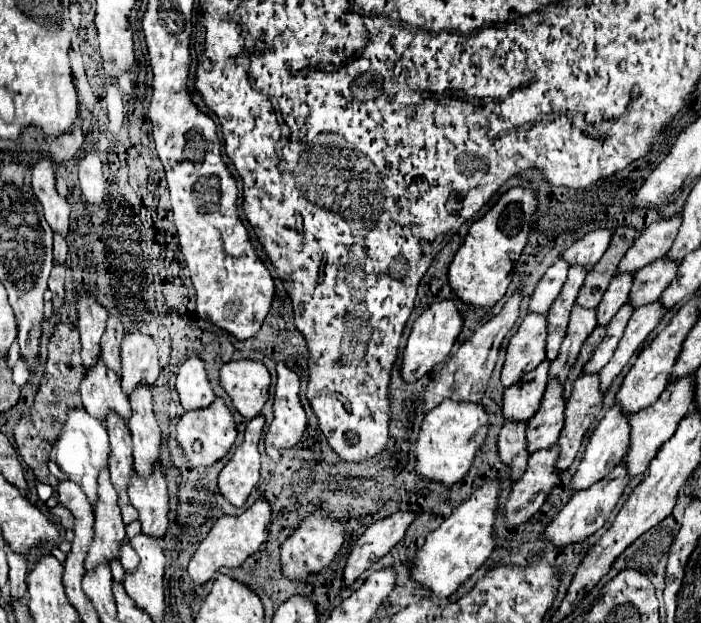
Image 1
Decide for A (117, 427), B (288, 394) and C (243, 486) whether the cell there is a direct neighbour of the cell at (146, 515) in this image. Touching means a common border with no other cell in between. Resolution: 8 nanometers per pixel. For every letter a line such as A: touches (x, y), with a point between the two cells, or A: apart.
A: touches (129, 497)
B: apart
C: apart

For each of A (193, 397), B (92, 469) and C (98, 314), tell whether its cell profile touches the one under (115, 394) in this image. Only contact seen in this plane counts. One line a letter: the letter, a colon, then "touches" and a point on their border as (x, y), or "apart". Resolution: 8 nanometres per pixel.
A: apart
B: touches (92, 415)
C: touches (94, 365)

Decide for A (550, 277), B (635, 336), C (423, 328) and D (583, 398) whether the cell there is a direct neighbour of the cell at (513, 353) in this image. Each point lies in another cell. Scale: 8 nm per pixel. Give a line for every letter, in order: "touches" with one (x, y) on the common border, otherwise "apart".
A: touches (537, 313)
B: apart
C: apart
D: apart

